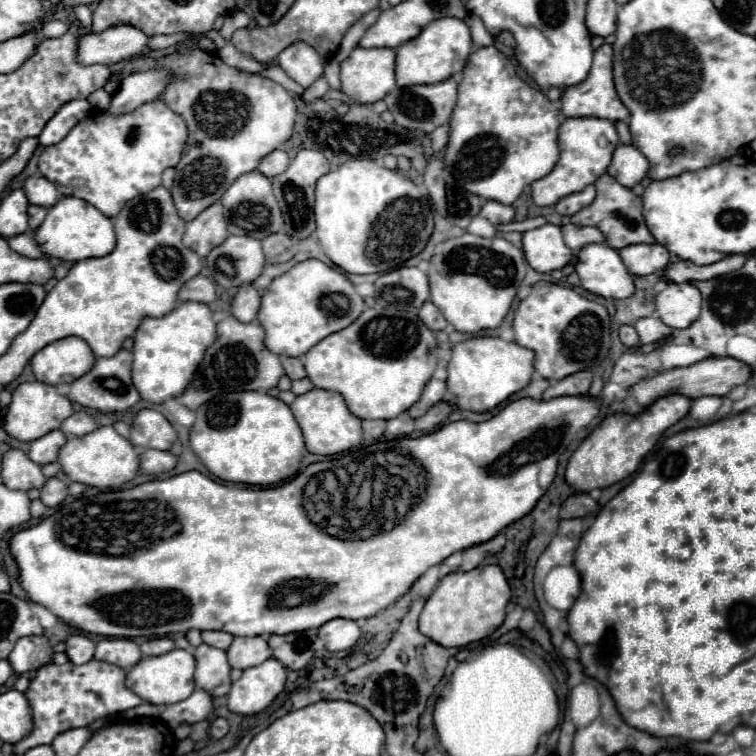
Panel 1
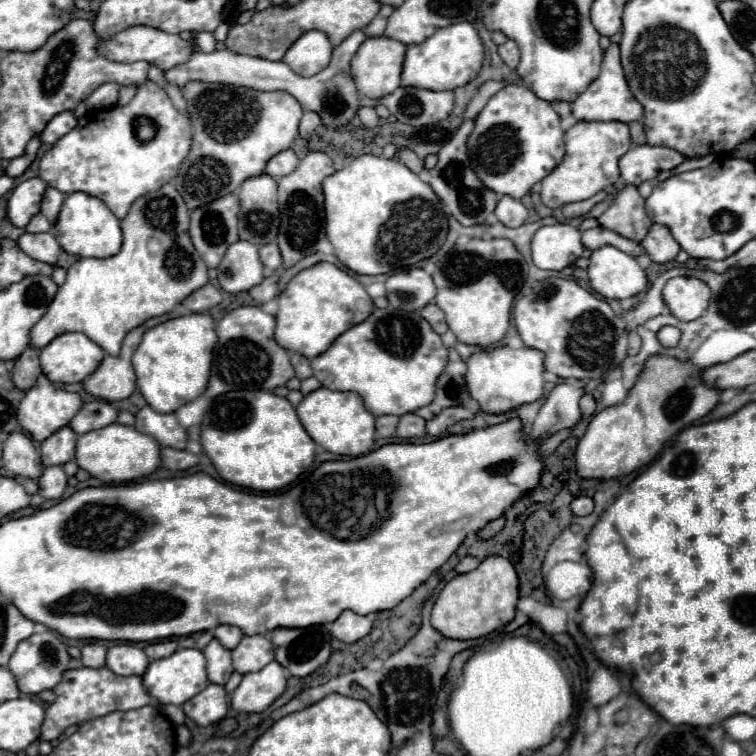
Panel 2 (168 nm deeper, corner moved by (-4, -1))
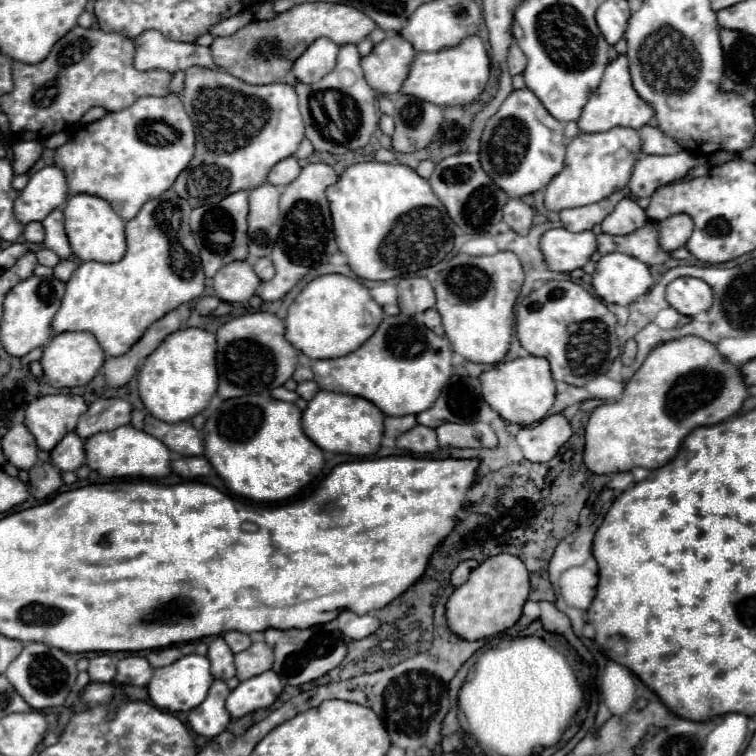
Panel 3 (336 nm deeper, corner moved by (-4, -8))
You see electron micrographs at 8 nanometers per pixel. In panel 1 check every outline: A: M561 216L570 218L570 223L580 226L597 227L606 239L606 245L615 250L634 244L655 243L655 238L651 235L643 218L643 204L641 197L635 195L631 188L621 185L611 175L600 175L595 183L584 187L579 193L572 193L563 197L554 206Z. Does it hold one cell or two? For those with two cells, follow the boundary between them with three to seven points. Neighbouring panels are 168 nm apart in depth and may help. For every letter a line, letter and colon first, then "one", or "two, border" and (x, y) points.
A: two, border (594, 184), (594, 199), (570, 216)

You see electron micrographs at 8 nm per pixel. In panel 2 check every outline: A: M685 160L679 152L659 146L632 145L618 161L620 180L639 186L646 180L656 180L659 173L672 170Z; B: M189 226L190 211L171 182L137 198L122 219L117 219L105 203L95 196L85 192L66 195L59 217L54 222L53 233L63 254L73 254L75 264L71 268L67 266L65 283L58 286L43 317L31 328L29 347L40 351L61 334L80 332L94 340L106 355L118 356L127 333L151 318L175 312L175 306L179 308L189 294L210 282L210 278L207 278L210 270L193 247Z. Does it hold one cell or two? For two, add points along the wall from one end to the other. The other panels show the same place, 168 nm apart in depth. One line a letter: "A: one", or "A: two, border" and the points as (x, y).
A: one
B: two, border (120, 219), (121, 245), (114, 255), (108, 257), (74, 258)

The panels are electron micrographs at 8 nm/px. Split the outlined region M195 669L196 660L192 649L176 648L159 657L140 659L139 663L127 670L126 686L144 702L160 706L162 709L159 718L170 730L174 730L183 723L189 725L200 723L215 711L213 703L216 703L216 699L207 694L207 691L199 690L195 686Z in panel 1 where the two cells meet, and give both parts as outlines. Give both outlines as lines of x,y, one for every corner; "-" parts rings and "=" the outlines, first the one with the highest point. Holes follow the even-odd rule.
172,649
164,655
156,657
143,657
139,663
127,670
126,686
133,693
139,695
144,702
161,708
173,703
179,703
187,699
192,691
195,691
194,672
196,669
196,660
192,649
=
195,688
195,691
192,691
187,699
162,707
159,718
170,730
176,729
183,723
193,725
200,723
214,713
213,703
216,703
216,699
207,694
207,691

